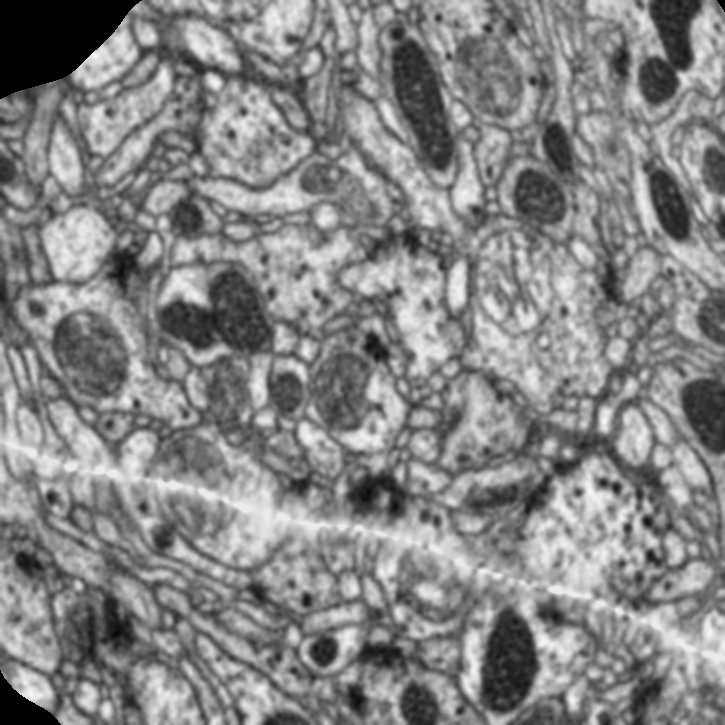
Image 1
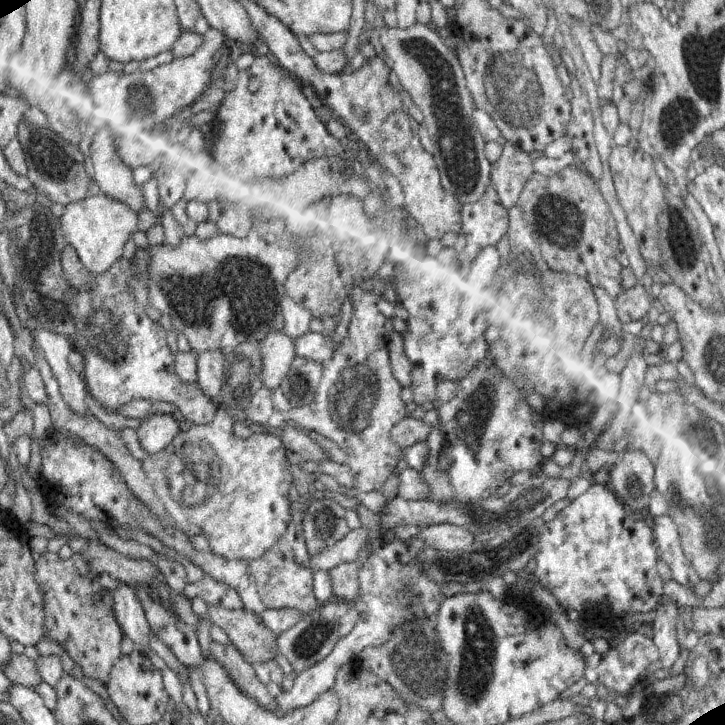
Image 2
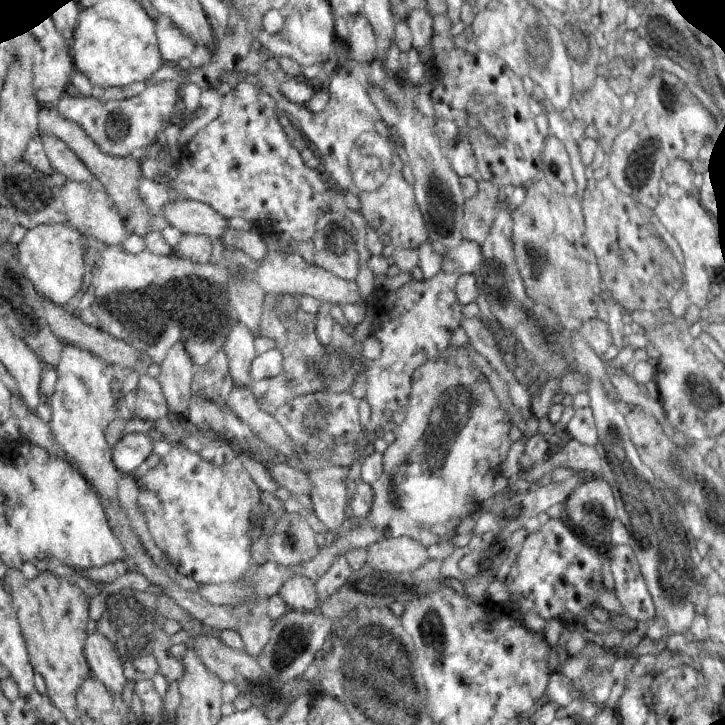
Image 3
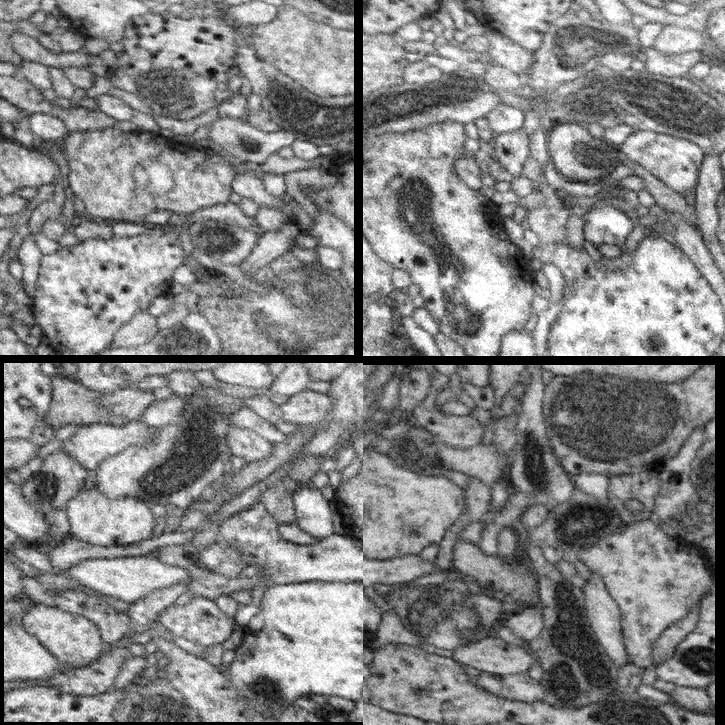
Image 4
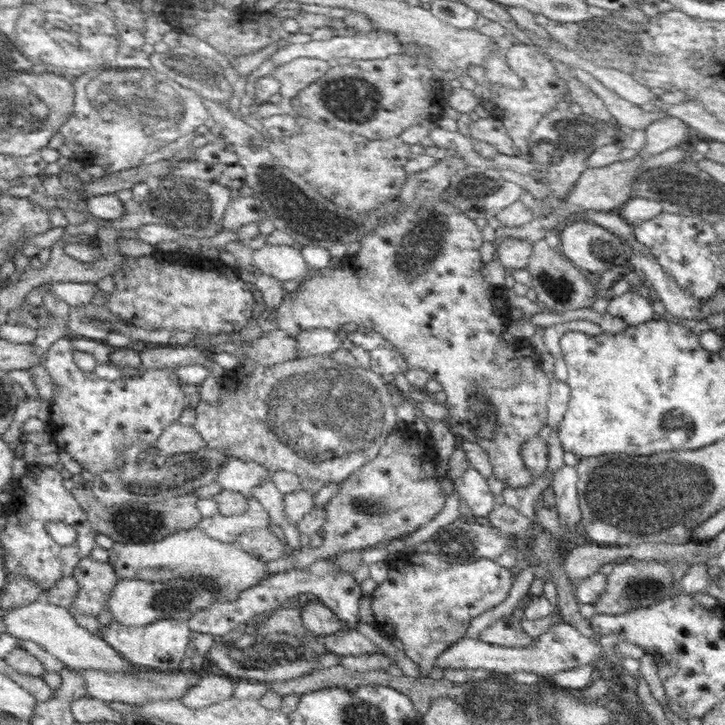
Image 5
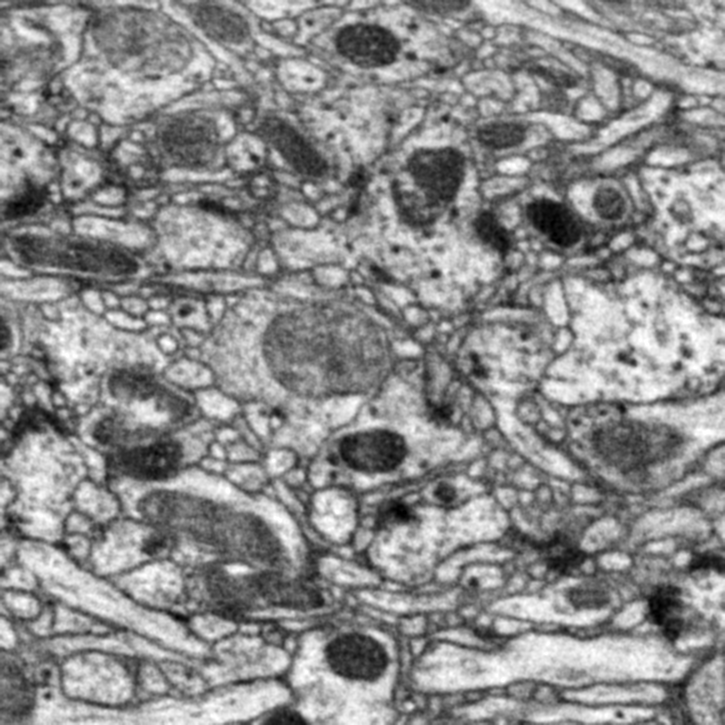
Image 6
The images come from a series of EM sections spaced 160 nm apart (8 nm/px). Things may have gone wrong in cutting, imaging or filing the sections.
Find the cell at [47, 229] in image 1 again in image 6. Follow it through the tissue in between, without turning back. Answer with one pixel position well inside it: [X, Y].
[157, 585]

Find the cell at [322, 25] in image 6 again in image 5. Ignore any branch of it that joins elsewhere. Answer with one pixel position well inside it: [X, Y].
[296, 75]

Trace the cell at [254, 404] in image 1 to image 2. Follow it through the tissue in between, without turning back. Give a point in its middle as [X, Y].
[278, 351]

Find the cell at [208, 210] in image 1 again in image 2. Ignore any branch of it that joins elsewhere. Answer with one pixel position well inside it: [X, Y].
[234, 220]

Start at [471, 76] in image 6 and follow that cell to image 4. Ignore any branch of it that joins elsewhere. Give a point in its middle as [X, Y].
[505, 53]

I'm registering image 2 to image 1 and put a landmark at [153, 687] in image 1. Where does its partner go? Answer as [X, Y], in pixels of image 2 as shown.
[120, 665]

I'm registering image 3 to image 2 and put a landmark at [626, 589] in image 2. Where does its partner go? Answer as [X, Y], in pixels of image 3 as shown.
[588, 610]

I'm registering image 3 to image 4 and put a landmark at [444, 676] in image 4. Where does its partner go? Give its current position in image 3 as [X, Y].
[76, 650]

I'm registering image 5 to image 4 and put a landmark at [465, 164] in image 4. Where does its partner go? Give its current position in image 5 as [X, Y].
[476, 260]

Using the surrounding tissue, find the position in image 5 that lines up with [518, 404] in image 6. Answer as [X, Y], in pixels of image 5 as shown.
[520, 458]

